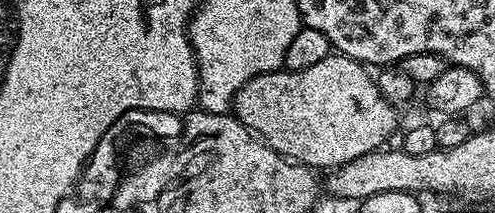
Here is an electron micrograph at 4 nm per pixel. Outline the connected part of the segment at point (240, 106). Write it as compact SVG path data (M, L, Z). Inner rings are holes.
M332 54L326 56L321 62L317 62L314 66L309 66L309 70L301 70L300 72L289 72L280 70L278 72L266 72L257 78L253 78L249 82L245 82L245 86L241 86L241 90L235 96L233 105L233 115L235 119L240 120L244 126L251 129L256 136L262 138L267 145L273 150L277 150L282 156L286 156L289 160L298 160L307 165L308 168L316 170L334 170L340 168L343 164L353 162L353 158L361 158L370 152L380 151L384 147L383 144L395 132L395 127L398 126L399 120L395 117L397 111L396 105L392 101L387 100L381 94L379 85L374 75L370 76L368 65L359 63L358 60L349 58L342 54Z

